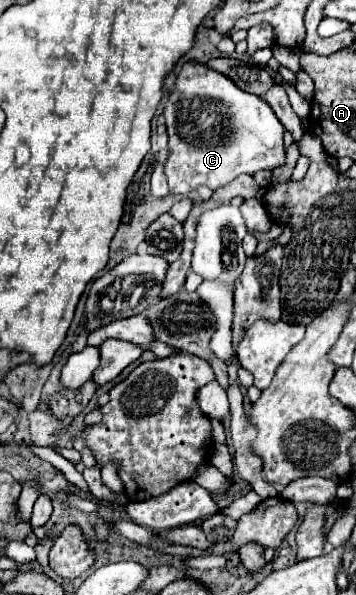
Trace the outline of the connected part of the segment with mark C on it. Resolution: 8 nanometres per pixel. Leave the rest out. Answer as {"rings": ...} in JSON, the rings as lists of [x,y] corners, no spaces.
{"rings":[[[187,62],[177,76],[177,84],[169,94],[169,102],[163,110],[167,134],[169,134],[169,156],[165,164],[165,176],[171,194],[189,194],[199,186],[209,186],[211,190],[231,184],[241,174],[255,174],[259,170],[273,170],[285,162],[283,134],[285,128],[279,118],[271,112],[271,106],[249,92],[239,90],[227,76],[209,70],[205,64]]]}

